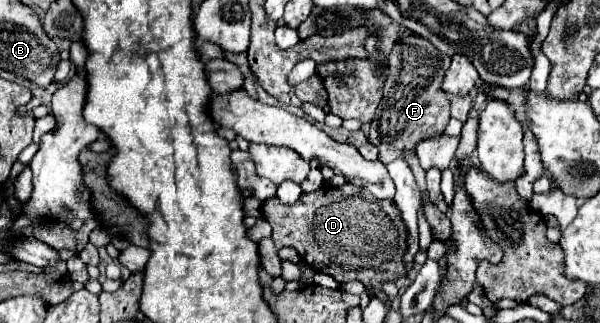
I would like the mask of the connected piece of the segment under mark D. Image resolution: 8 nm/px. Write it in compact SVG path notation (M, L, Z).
M324 184L316 192L302 192L290 206L278 198L268 198L262 202L262 216L272 226L276 248L292 246L304 264L330 274L340 284L360 280L380 292L380 282L394 282L402 274L402 256L406 252L402 216L392 200L378 200L366 188L354 184L332 188Z

